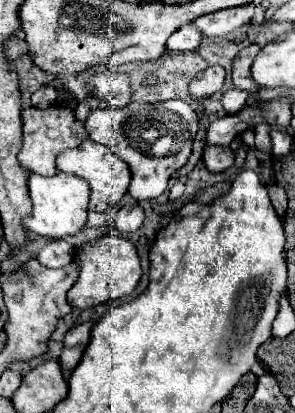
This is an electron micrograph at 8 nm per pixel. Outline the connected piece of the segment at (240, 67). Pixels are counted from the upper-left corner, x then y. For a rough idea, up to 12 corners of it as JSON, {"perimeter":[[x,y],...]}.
{"perimeter":[[250,44],[232,62],[234,86],[250,92],[258,100],[250,66],[260,46]]}

